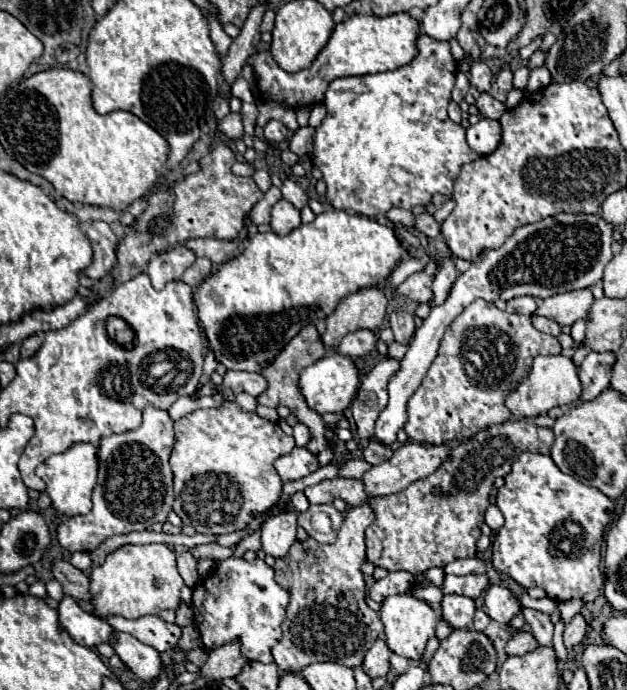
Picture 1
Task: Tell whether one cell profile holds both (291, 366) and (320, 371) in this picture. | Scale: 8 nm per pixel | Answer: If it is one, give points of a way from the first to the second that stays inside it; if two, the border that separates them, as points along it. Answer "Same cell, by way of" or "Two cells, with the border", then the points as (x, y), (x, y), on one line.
Two cells, with the border (322, 416), (306, 403), (306, 398), (302, 395), (302, 390), (300, 389), (299, 380), (300, 373), (306, 367), (323, 359), (329, 351)

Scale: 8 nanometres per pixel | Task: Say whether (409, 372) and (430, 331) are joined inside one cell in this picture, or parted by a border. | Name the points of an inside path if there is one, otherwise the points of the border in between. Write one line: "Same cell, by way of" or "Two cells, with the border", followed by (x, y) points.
Same cell, by way of (417, 352)

